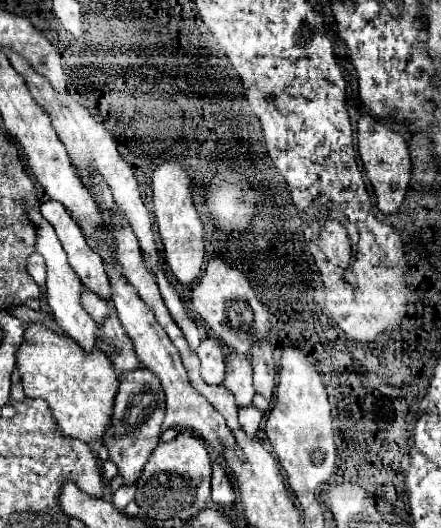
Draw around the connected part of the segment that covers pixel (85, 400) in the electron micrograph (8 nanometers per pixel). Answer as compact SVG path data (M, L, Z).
M32 321L26 325L24 341L16 351L16 367L26 397L46 399L64 435L72 435L84 443L102 439L112 417L120 377L100 349L86 355L66 333L56 333L42 321Z

